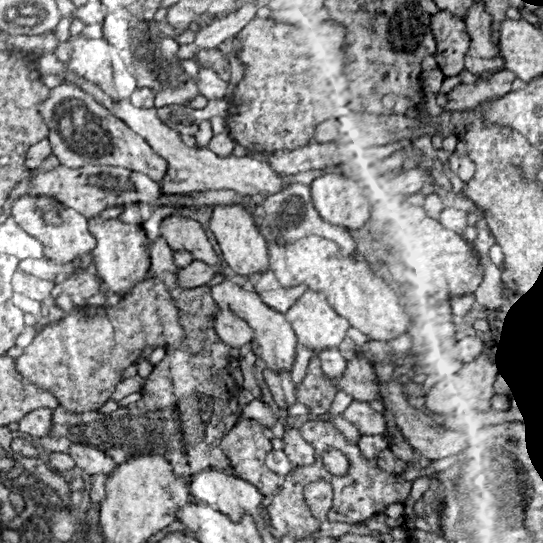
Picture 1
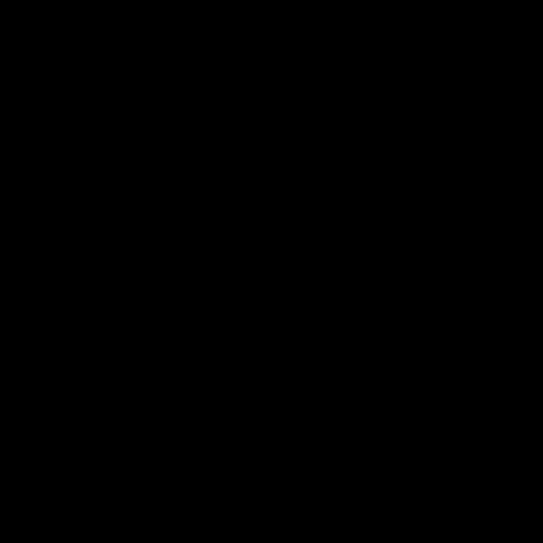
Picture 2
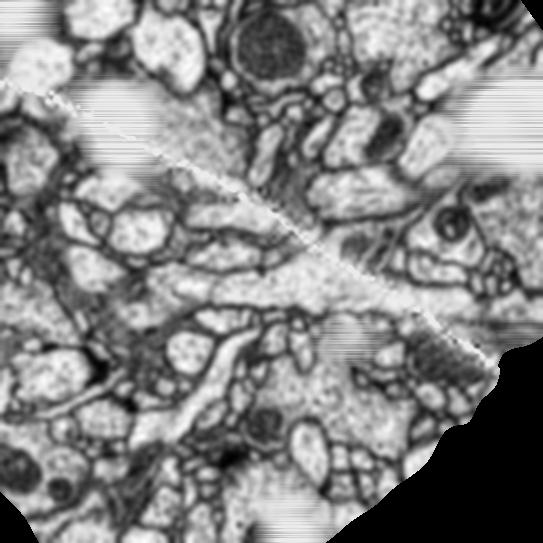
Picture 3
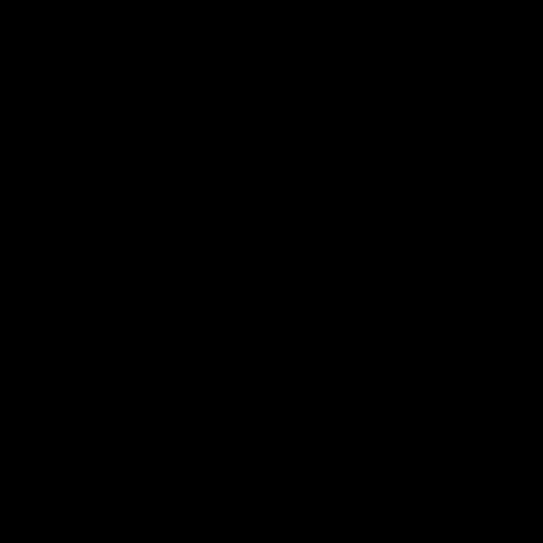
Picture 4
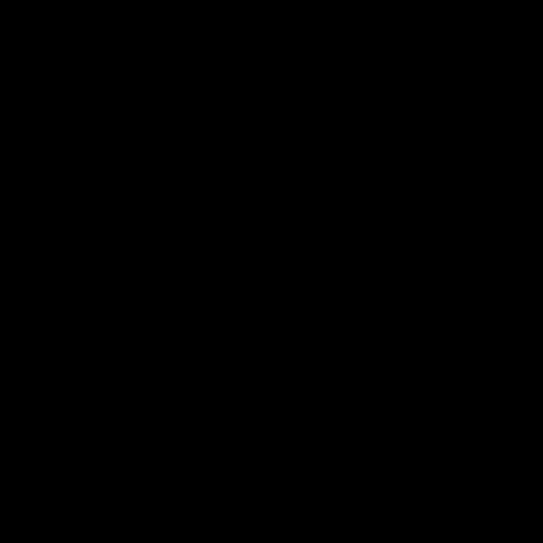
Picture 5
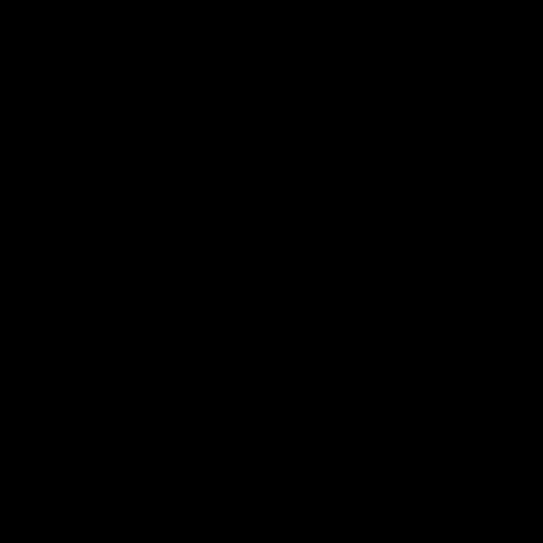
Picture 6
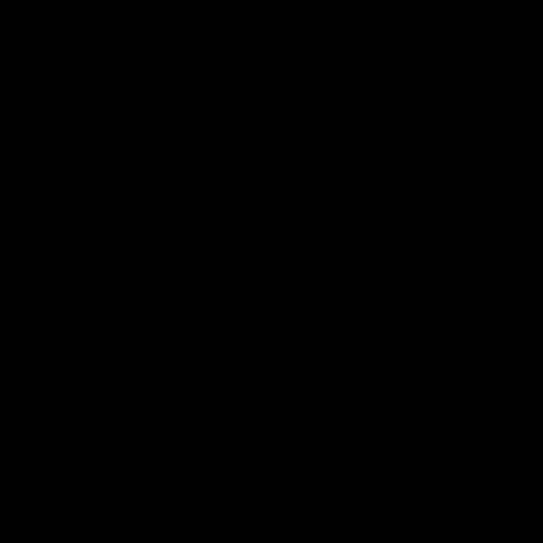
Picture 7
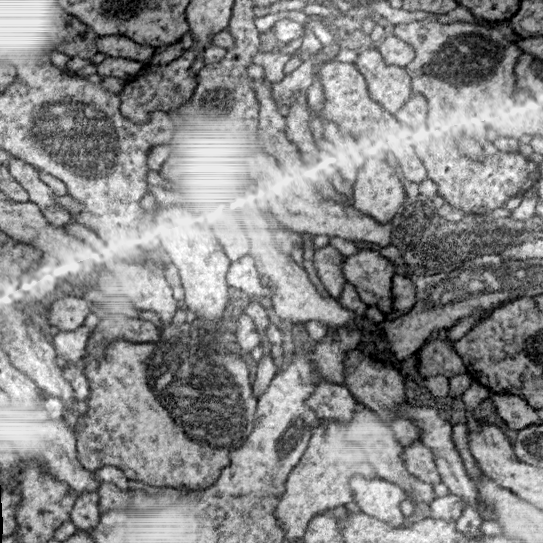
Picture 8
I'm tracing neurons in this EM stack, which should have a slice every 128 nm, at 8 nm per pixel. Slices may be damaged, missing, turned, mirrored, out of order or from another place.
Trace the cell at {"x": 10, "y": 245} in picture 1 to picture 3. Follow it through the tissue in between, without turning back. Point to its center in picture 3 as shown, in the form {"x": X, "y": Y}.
{"x": 451, "y": 79}

